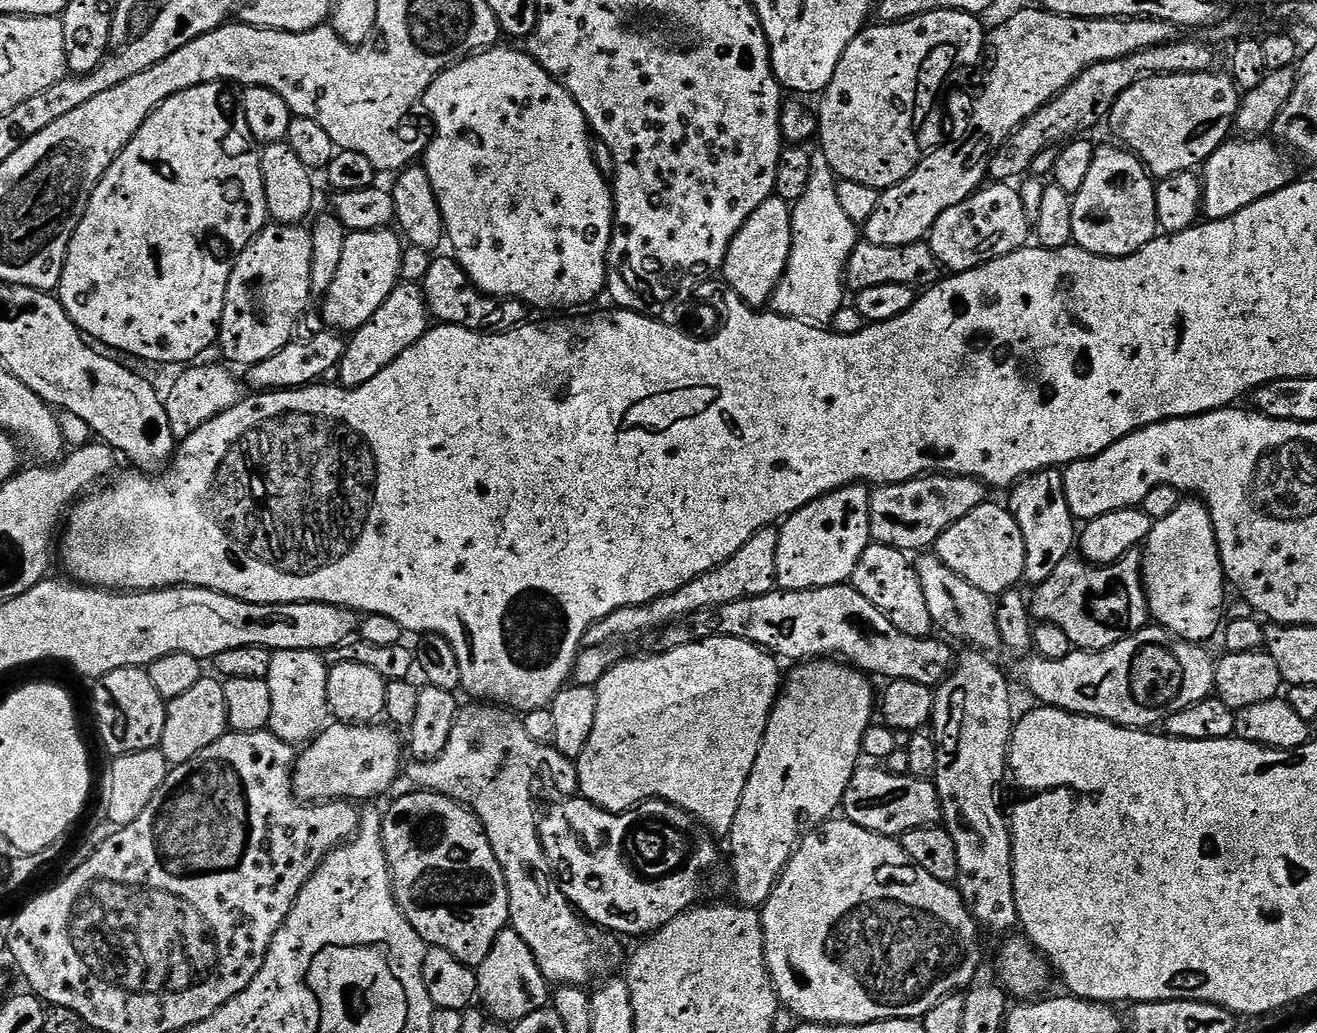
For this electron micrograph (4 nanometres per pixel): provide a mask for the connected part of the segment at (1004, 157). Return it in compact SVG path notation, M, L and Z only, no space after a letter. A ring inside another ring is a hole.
M1180 38L1157 48L1143 48L1140 52L1114 58L1110 62L1098 62L1082 70L1082 74L1078 74L1075 82L1066 86L1066 90L1059 92L1053 100L1046 102L1042 110L1038 110L1031 118L1025 120L1022 127L1001 146L999 152L993 155L992 162L988 166L989 177L996 182L1012 182L1015 181L1015 176L1023 177L1044 148L1049 145L1059 145L1075 137L1079 133L1076 132L1079 128L1092 128L1099 120L1101 123L1112 111L1114 102L1118 102L1121 94L1130 90L1134 82L1145 80L1147 76L1213 71L1211 52L1213 49L1207 43L1204 44Z

